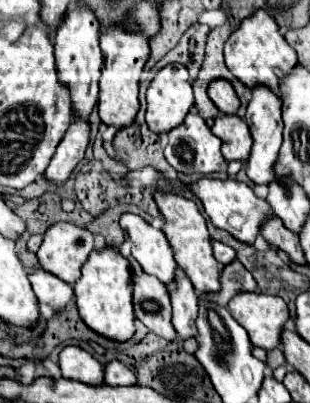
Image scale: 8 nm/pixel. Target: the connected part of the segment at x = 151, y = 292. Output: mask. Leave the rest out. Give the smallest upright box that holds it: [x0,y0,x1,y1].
[134,275,176,341]

